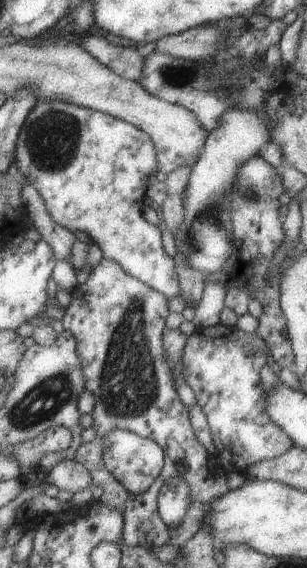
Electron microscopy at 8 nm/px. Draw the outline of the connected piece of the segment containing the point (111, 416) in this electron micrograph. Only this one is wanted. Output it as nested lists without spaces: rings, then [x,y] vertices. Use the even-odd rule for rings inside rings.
[[[102,258],[92,269],[82,285],[71,290],[71,302],[64,308],[60,320],[64,330],[68,330],[75,339],[76,353],[79,355],[80,369],[84,378],[84,388],[89,390],[94,398],[90,411],[91,428],[95,431],[93,440],[81,443],[75,451],[73,460],[87,470],[91,477],[89,488],[101,488],[99,502],[114,508],[122,516],[122,540],[130,547],[155,547],[171,544],[180,547],[187,542],[201,527],[204,506],[213,499],[217,500],[228,490],[224,468],[217,466],[217,458],[207,451],[193,433],[189,423],[188,408],[185,407],[175,391],[172,370],[166,359],[162,343],[164,320],[168,315],[169,299],[161,292],[152,289],[144,282],[138,281],[127,274],[114,260]],[[125,429],[154,440],[164,450],[164,465],[150,487],[137,496],[127,492],[103,466],[101,451],[103,438],[110,430]],[[170,478],[181,479],[189,489],[190,498],[185,516],[177,526],[167,526],[158,515],[156,498],[161,485]]]

